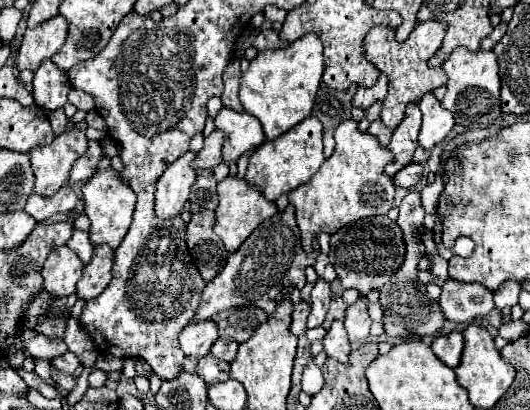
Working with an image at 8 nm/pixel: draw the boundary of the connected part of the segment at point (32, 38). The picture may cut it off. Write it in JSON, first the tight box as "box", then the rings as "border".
{"box":[17,16,67,72],"border":[[[55,16],[33,30],[27,28],[17,54],[17,68],[19,70],[27,68],[35,72],[43,60],[51,58],[55,52],[61,50],[65,38],[67,38],[67,22],[63,16]]]}

